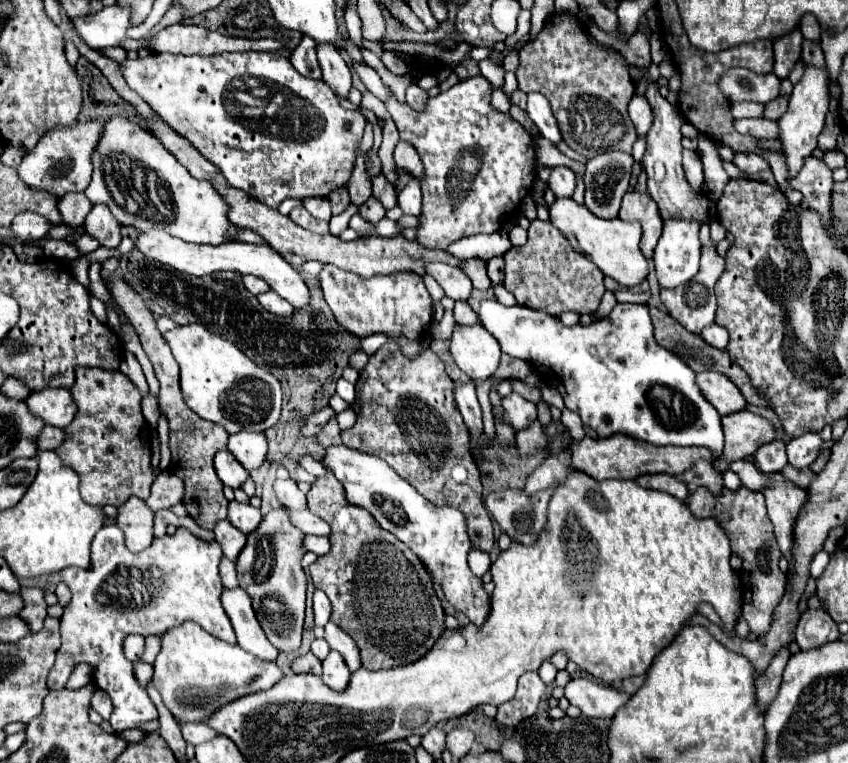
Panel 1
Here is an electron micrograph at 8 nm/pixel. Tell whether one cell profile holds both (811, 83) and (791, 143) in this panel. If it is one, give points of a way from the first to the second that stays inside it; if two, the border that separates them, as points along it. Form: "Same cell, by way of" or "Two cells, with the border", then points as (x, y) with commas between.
Same cell, by way of (799, 135)

